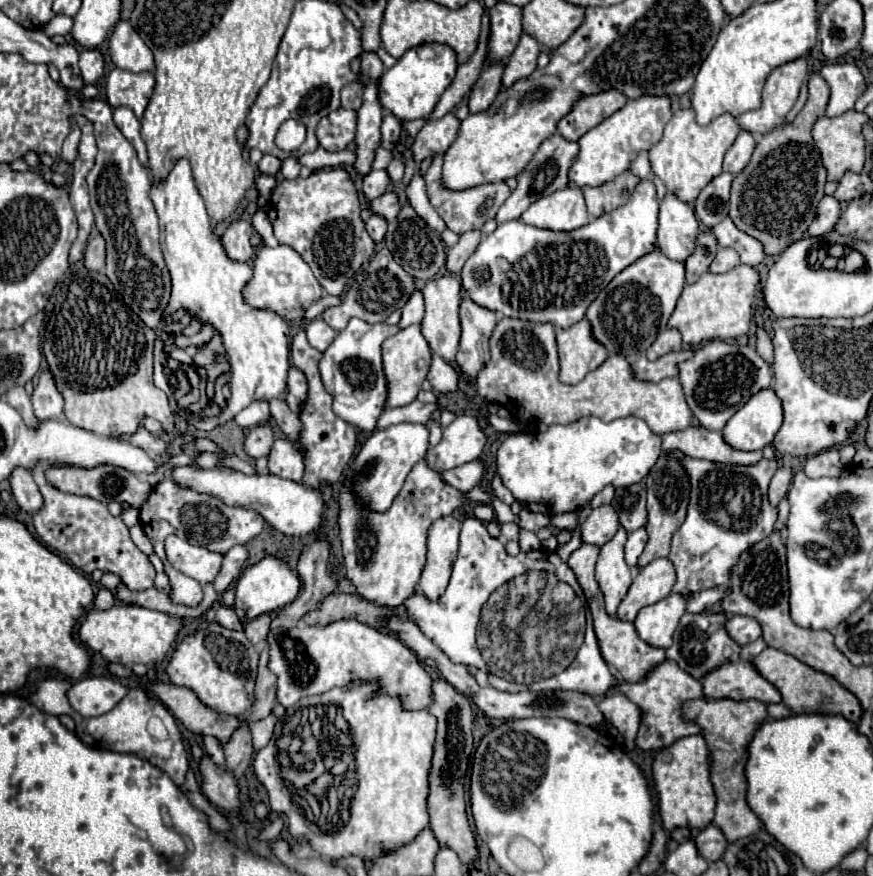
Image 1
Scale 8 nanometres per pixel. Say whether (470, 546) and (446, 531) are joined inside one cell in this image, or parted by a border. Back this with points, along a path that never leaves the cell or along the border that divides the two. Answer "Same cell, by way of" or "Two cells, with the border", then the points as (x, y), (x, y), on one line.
Two cells, with the border (418, 592), (421, 592), (429, 601), (434, 602), (438, 601), (442, 594), (445, 594), (452, 575), (453, 563), (456, 561), (460, 547), (461, 519)

